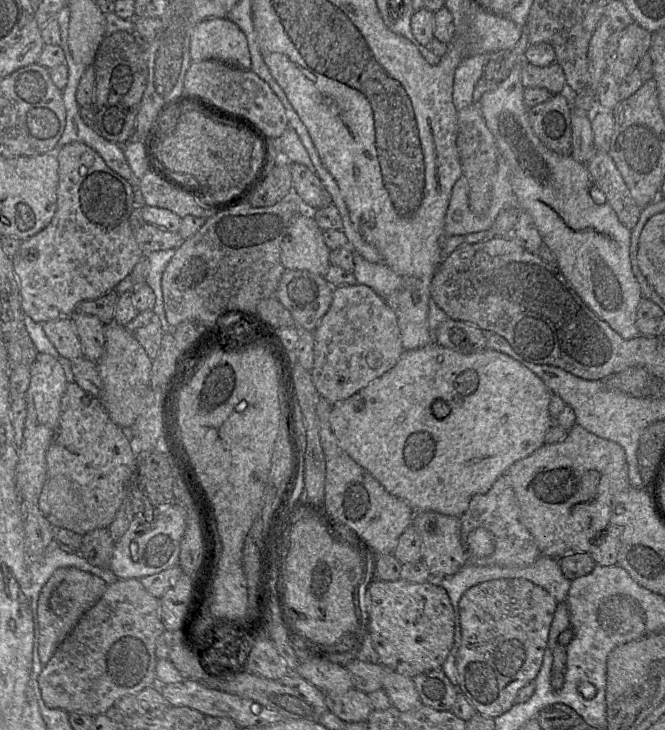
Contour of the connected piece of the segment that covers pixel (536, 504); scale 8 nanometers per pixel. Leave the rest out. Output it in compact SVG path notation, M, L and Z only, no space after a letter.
M577 423L563 441L544 443L531 455L514 462L505 475L511 481L519 504L520 521L533 536L540 553L554 558L571 552L591 553L593 545L597 546L596 538L610 524L616 495L631 487L624 448L596 436Z

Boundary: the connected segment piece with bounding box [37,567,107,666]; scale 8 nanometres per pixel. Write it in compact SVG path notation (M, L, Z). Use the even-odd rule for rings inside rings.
M61 567L54 571L42 587L37 603L38 654L43 666L71 633L81 616L100 600L106 588L103 579L75 567Z

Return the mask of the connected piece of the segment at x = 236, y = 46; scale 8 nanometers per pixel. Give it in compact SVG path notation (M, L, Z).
M228 18L198 23L191 35L190 56L192 61L218 60L242 70L251 69L246 36Z

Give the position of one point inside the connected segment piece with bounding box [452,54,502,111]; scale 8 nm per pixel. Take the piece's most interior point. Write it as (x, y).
(470, 70)

